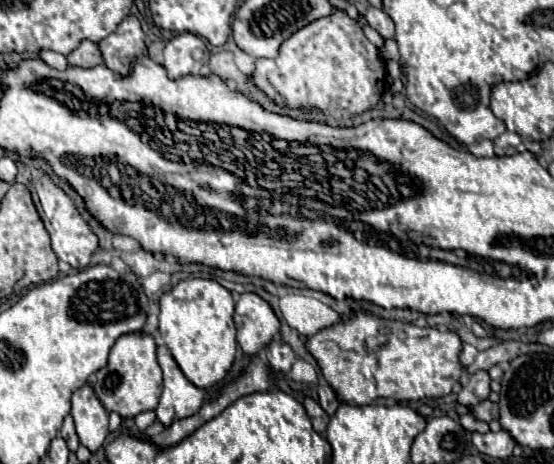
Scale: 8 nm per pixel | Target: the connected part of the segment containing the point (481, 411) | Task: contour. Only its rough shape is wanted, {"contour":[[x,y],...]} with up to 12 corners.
{"contour":[[491,400],[471,408],[471,414],[483,422],[499,418],[499,406]]}

